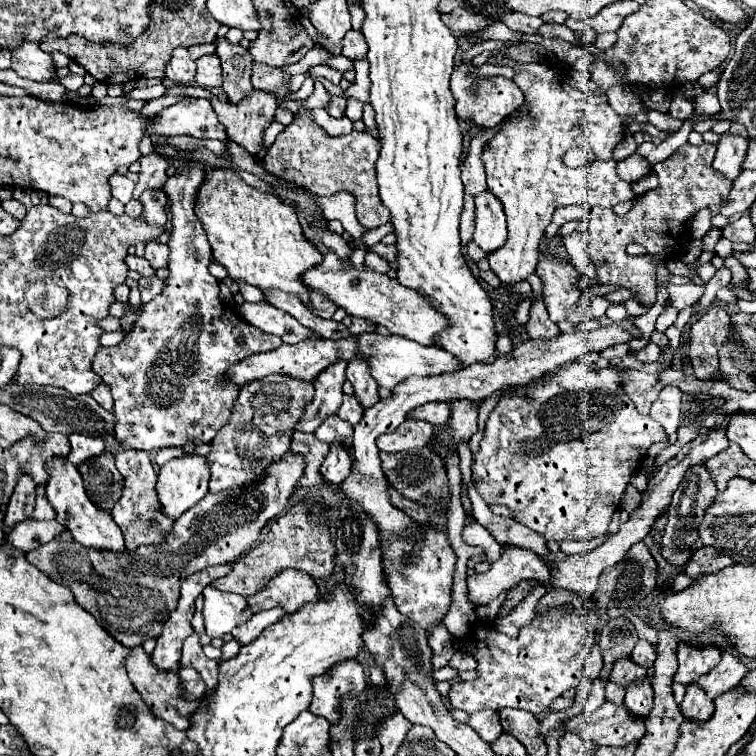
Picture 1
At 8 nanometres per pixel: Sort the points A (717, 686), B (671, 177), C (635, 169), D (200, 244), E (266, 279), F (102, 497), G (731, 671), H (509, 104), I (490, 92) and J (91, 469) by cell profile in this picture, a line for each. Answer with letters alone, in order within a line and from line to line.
A G
B
C
D
E
F J
H I

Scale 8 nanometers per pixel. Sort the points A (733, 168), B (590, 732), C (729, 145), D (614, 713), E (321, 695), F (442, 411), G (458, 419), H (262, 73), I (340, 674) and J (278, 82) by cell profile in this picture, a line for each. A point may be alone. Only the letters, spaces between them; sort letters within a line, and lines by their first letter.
A C
B D
E I
F
G
H J

